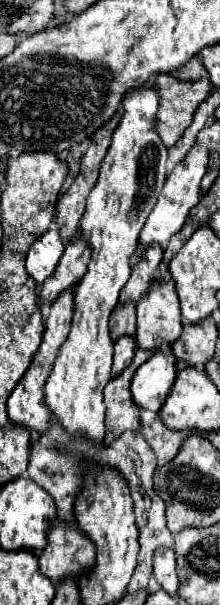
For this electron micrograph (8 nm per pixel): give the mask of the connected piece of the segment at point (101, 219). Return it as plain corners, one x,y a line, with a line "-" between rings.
152,86
146,88
136,88
130,90
128,96
124,98
124,116
120,126
114,132
112,146
100,166
100,176
96,186
92,188
88,200
86,200
86,212
80,220
80,238
88,244
92,250
90,262
88,262
88,272
84,278
78,282
74,290
74,316
72,316
72,328
70,334
64,342
64,346
58,352
58,358
54,362
54,370
46,382
46,404
52,412
52,422
60,422
64,426
64,432
70,436
88,436
90,440
100,444
104,442
104,414
106,406
102,402
102,390
110,380
110,368
112,368
112,358
114,358
114,342
110,338
108,330
108,320
110,314
118,302
120,290
124,288
126,280
130,278
130,256
136,252
140,230
156,206
156,200
160,196
160,190
164,188
166,182
166,158
168,150
162,144
160,136
156,134
156,112
158,112
158,92

